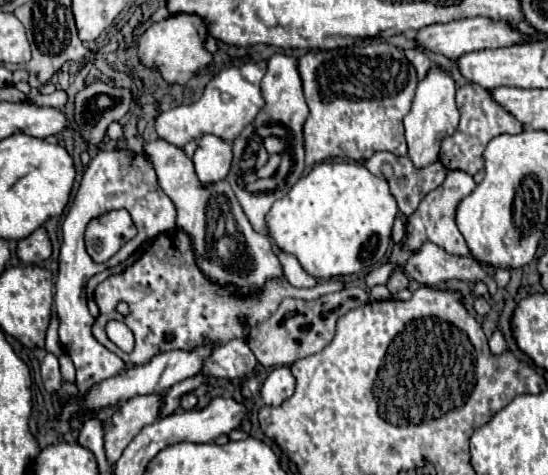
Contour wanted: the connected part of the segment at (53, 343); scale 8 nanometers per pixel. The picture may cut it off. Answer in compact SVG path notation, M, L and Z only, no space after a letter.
M51 312L51 322L49 322L49 328L47 328L45 348L47 348L51 354L55 354L55 356L59 356L59 354L63 352L63 348L61 348L61 344L59 344L59 336L57 336L57 326L59 326L57 314Z

